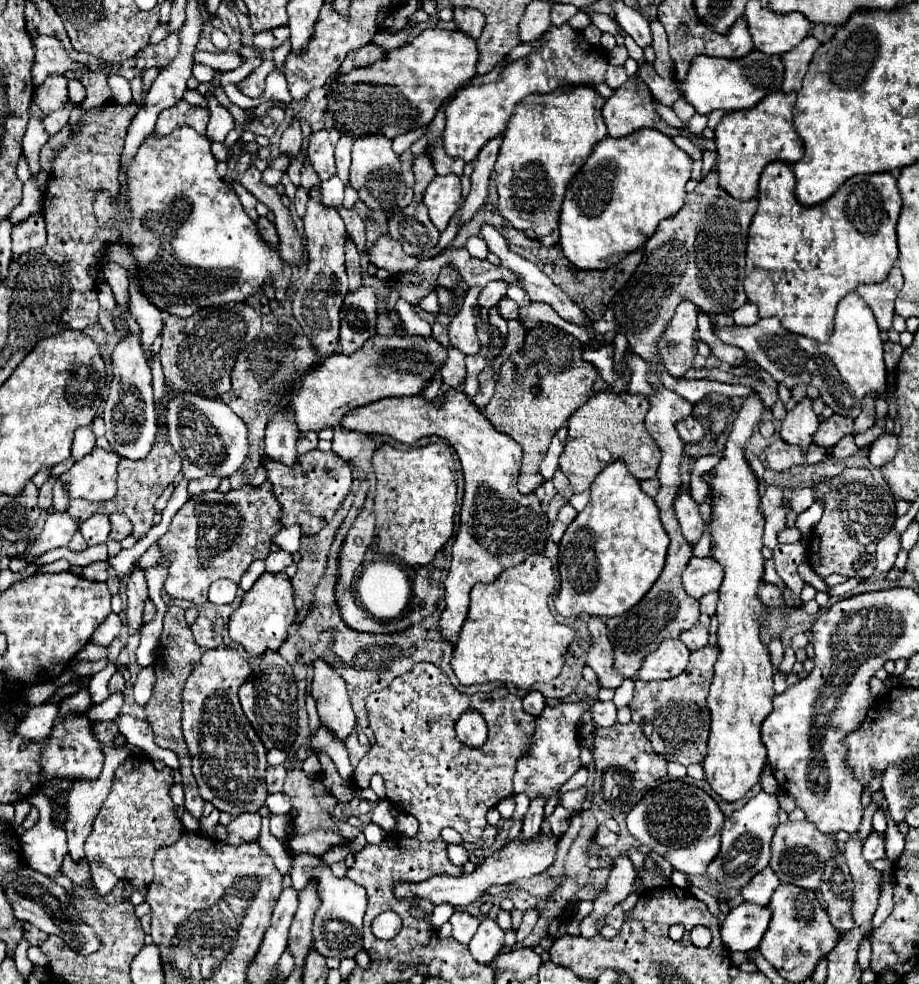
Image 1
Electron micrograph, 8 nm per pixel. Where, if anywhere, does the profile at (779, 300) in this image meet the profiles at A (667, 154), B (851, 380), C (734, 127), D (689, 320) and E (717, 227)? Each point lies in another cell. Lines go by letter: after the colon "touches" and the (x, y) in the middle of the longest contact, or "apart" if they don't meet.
A: apart
B: touches (810, 336)
C: touches (763, 169)
D: apart
E: touches (746, 248)

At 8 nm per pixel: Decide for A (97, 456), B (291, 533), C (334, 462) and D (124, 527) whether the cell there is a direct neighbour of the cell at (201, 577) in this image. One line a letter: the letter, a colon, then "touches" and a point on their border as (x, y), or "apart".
A: apart
B: touches (275, 534)
C: touches (277, 502)
D: apart

